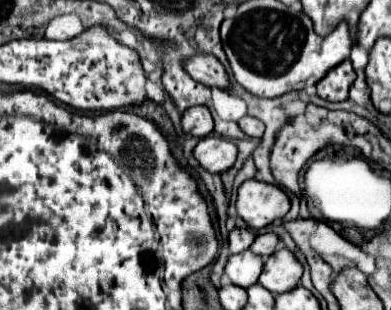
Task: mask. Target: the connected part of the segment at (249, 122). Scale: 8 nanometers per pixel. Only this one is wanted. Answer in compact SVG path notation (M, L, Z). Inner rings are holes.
M250 115L242 117L242 119L238 121L238 125L240 125L240 129L242 129L246 135L250 135L250 137L254 137L254 139L260 139L262 133L264 133L264 123L262 123L260 119L256 119L256 117L250 117Z

